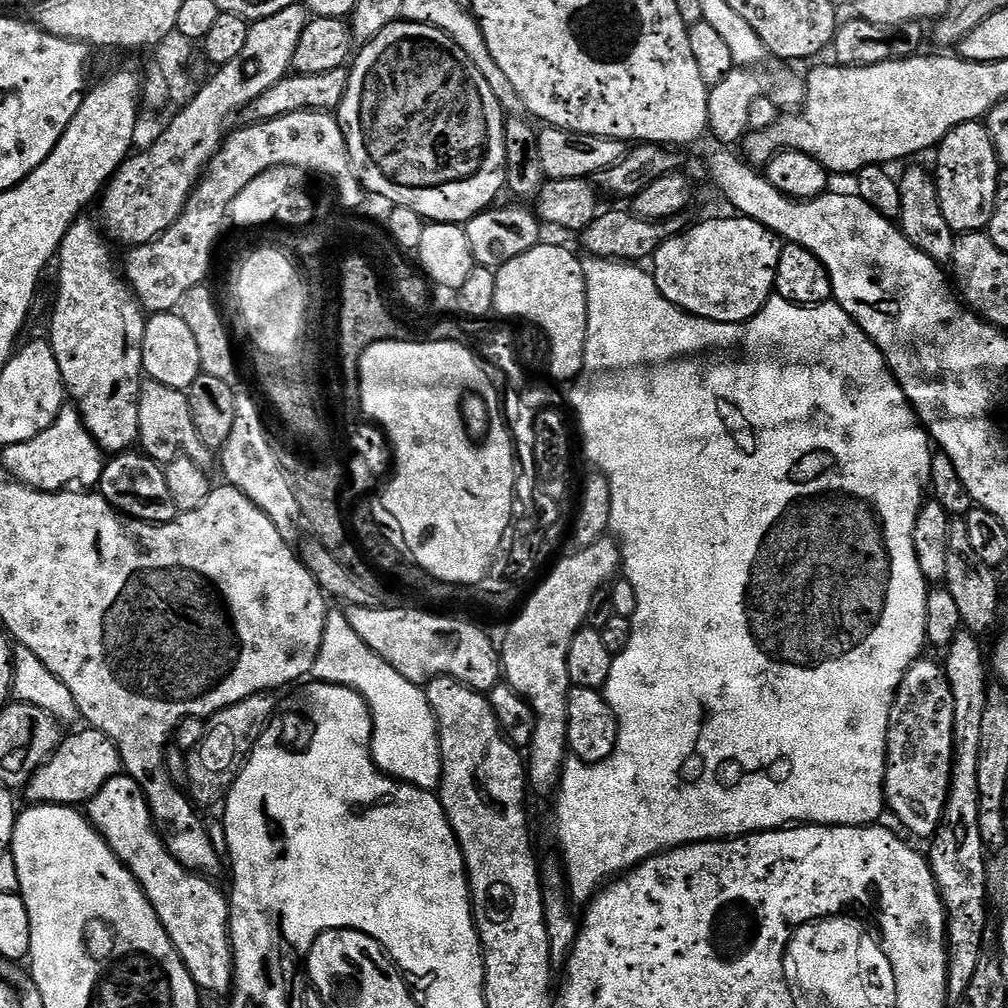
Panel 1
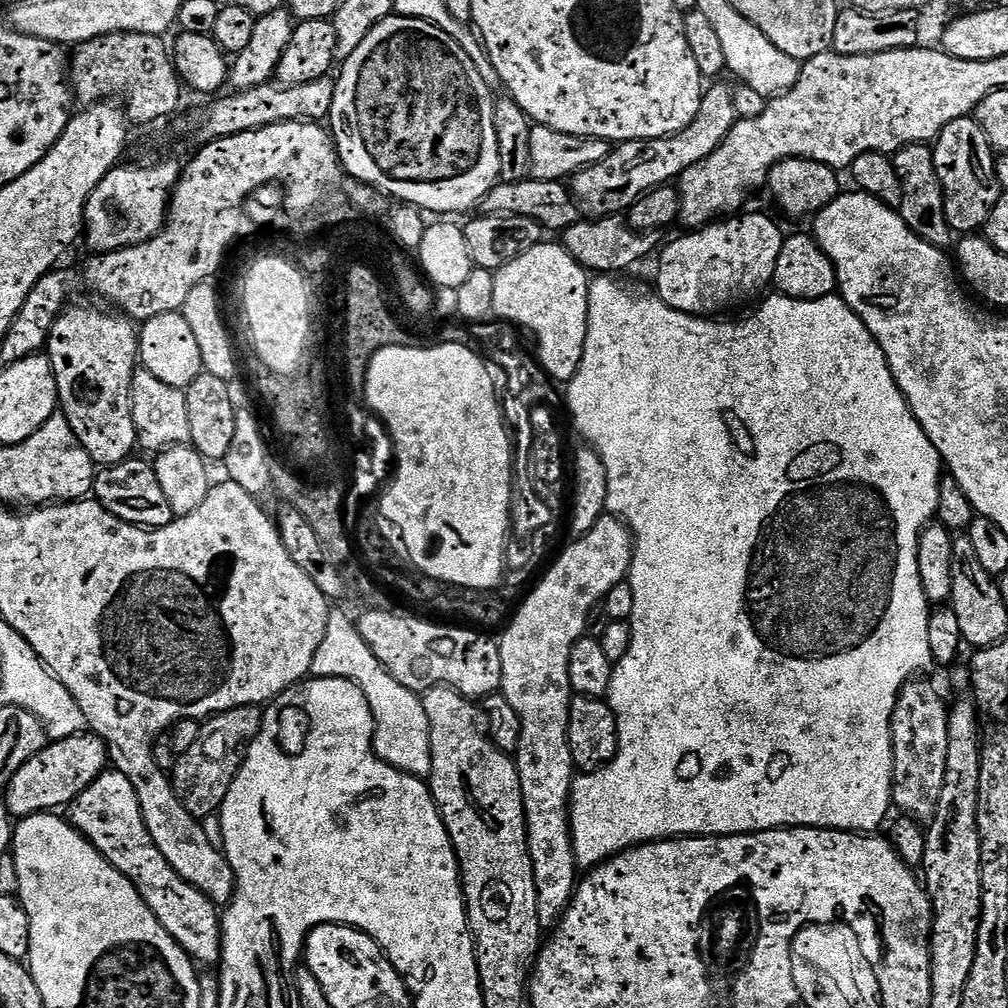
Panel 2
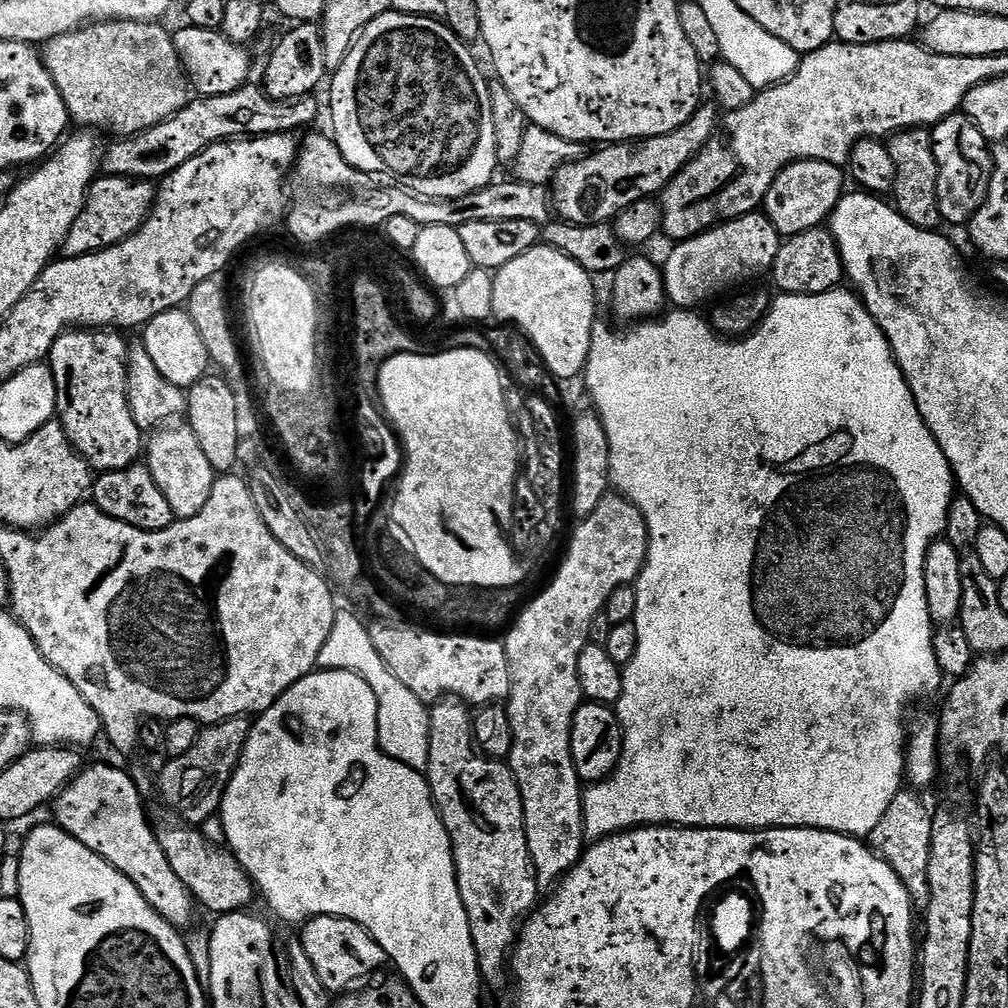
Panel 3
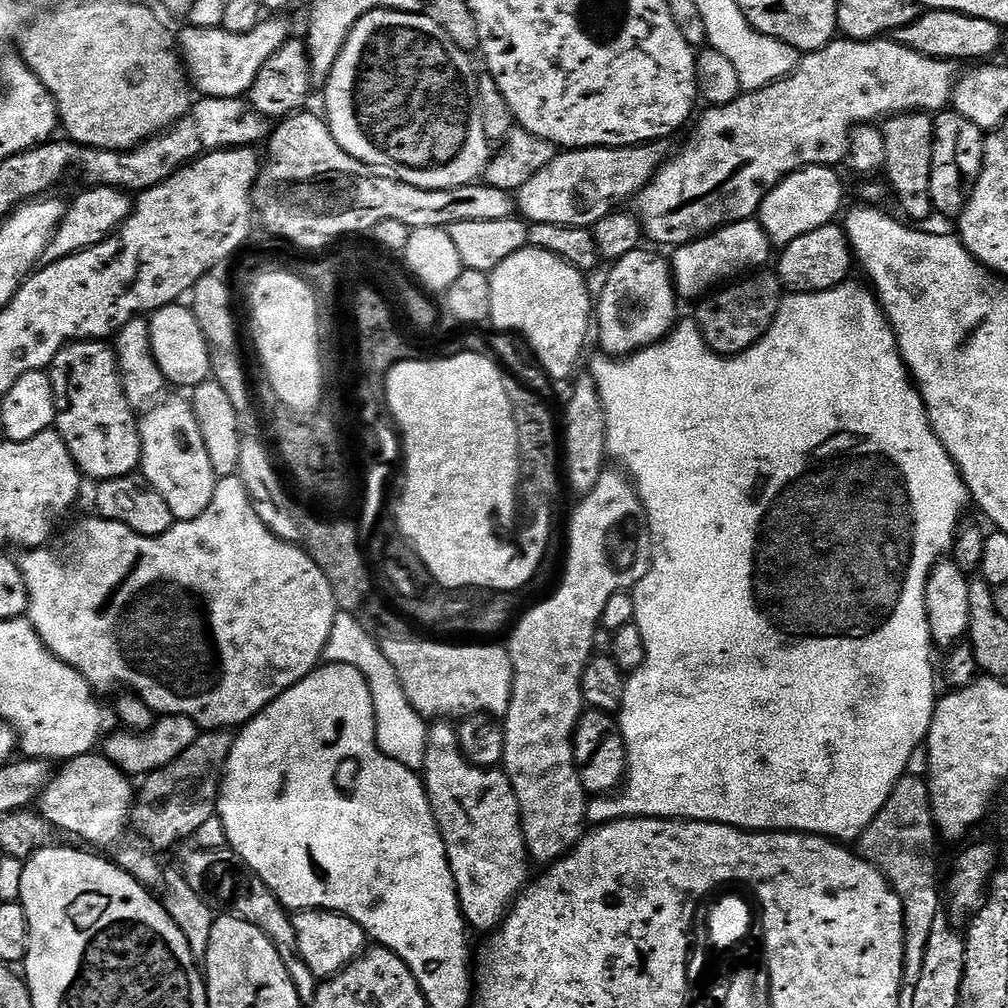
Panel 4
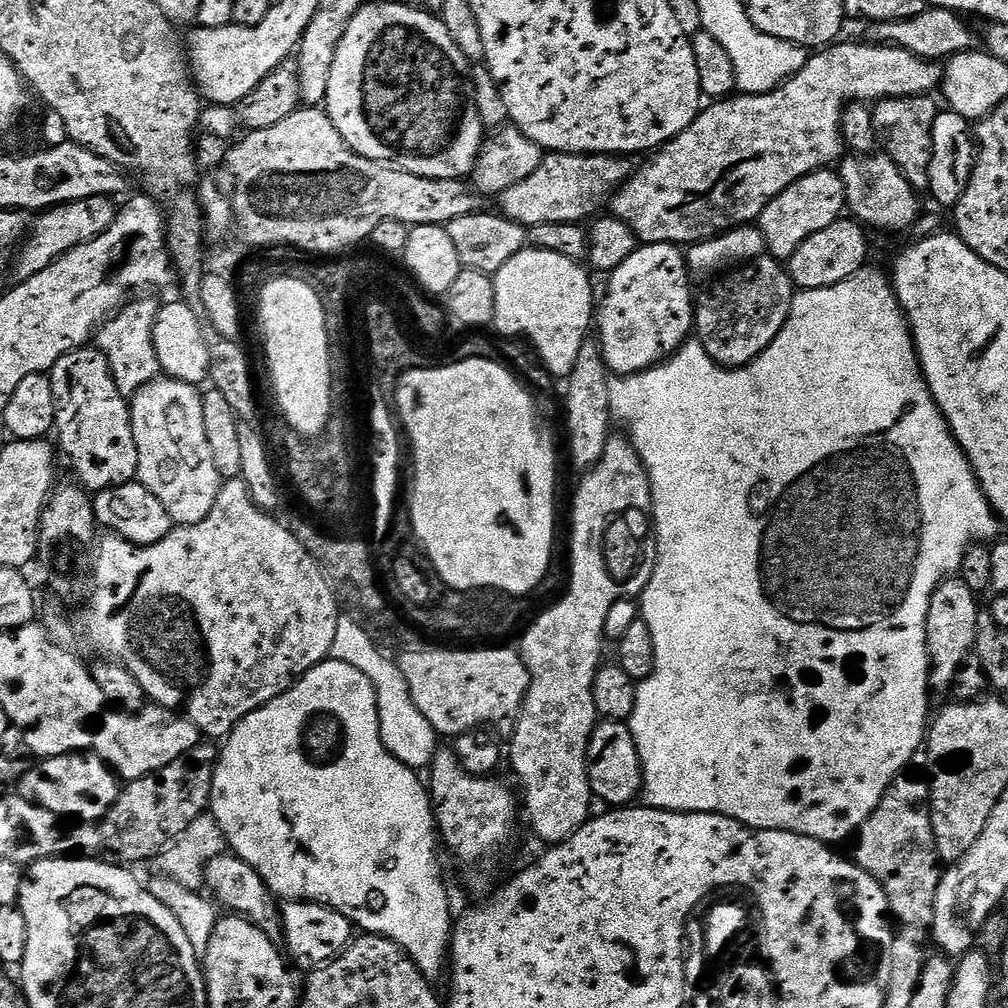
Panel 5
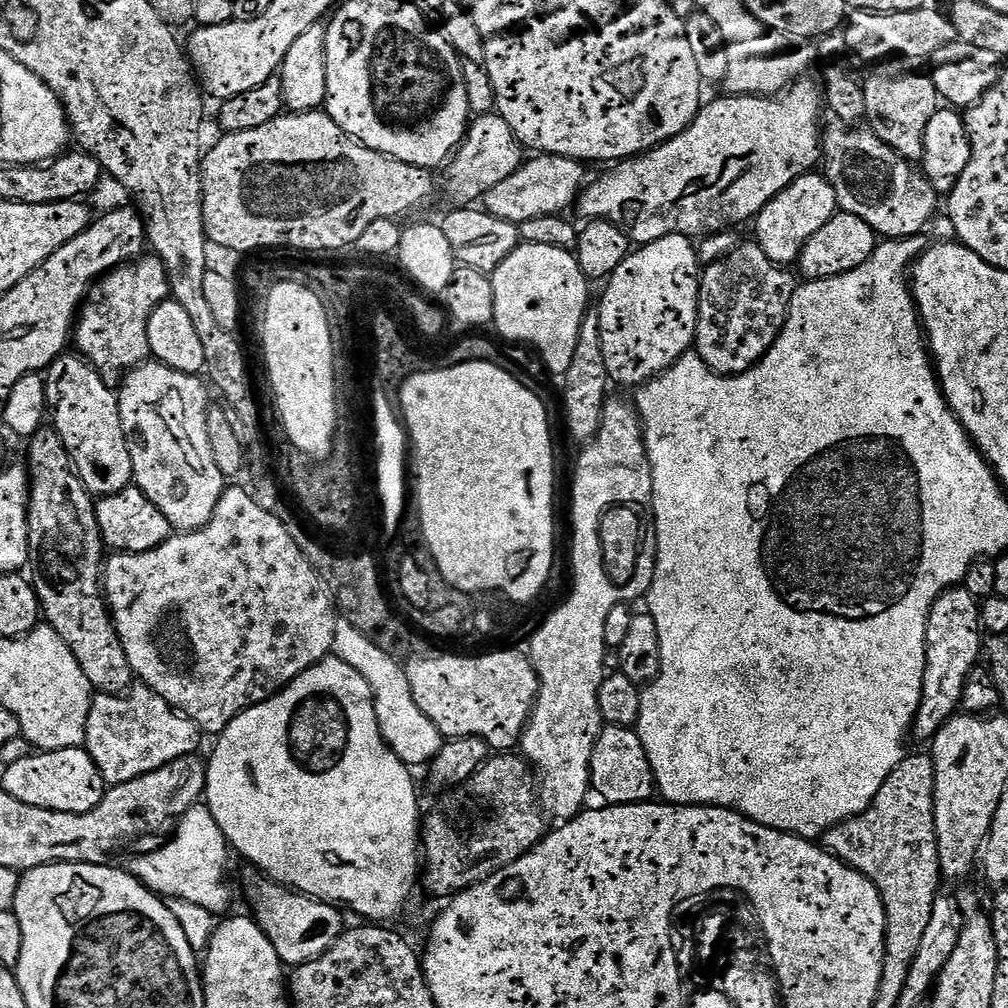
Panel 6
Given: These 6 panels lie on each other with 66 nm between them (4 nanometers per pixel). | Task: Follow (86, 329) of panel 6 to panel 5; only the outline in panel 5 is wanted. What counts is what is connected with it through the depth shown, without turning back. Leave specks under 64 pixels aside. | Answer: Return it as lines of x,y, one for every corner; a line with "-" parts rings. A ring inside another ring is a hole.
136,298
124,305
114,316
109,316
94,337
95,347
108,359
114,382
126,398
135,396
142,386
161,375
158,354
154,350
154,322
160,313
161,305
148,298

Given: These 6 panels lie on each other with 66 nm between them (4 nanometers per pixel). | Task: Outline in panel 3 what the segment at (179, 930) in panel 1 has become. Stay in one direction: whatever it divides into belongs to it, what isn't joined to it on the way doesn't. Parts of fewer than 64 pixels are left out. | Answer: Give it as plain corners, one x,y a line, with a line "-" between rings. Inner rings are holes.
92,764
85,767
76,778
64,787
54,801
56,808
55,823
66,834
70,834
82,846
94,850
114,870
118,870
150,902
150,906
166,922
173,924
177,930
192,920
192,915
198,912
198,905
192,899
190,890
174,874
170,862
166,862
166,854
162,854
160,843
152,826
148,826
148,818
144,814
142,789
135,779
127,776
120,768
111,768
108,764

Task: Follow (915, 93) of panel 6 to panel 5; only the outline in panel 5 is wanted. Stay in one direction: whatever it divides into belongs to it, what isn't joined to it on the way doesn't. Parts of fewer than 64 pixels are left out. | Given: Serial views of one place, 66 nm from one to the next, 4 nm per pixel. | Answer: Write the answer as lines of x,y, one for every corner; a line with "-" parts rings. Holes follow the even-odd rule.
931,95
899,96
875,101
872,108
877,145
882,149
883,155
890,157
898,170
902,170
906,182
910,182
910,186
917,190
927,189
928,186
928,171
934,146
934,118
938,118
942,111
941,105
936,105
932,99

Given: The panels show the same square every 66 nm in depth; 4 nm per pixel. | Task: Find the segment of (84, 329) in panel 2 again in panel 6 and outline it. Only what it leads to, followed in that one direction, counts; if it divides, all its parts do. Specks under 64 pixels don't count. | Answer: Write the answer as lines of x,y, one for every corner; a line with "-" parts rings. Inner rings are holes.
76,354
59,356
47,369
46,383
49,397
54,398
54,412
56,408
54,426
72,455
80,481
93,497
118,494
133,487
132,455
122,426
120,398
113,385
105,382
87,360

